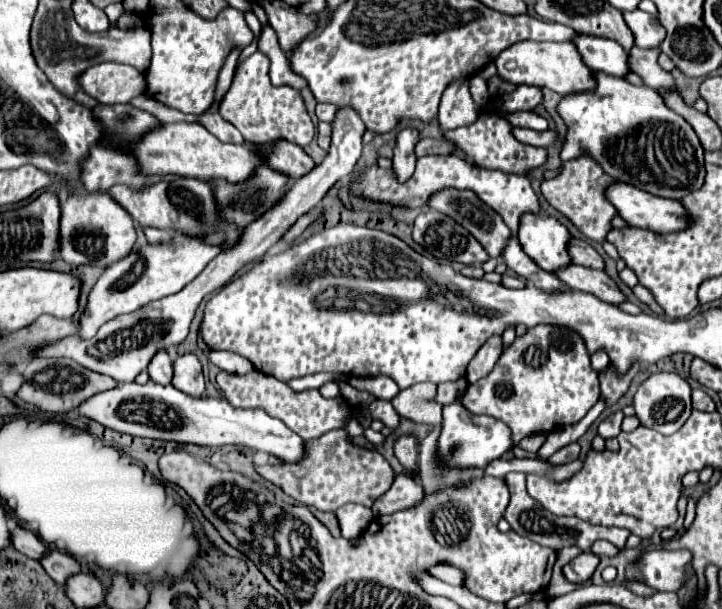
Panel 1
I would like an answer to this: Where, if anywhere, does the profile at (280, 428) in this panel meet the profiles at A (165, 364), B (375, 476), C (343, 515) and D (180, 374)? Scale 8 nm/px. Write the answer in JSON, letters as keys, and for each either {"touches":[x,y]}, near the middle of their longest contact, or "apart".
{"A":{"touches":[159,383]},"B":{"touches":[296,461]},"C":"apart","D":{"touches":[185,392]}}

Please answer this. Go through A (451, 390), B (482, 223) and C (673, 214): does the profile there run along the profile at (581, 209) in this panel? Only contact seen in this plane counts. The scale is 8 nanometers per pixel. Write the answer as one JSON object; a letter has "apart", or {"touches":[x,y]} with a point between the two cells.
{"A":"apart","B":"apart","C":{"touches":[608,199]}}

